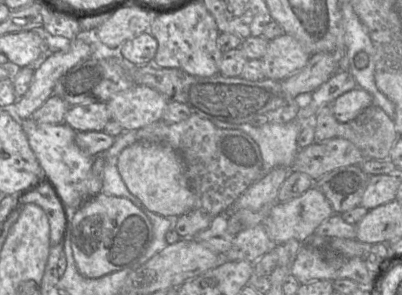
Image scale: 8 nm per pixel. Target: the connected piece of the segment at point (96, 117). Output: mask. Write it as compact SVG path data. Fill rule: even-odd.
M105 102L70 106L64 118L64 122L77 132L103 131L109 120Z

